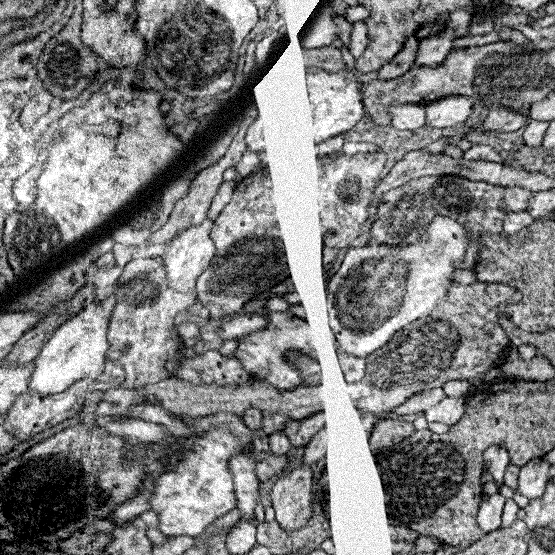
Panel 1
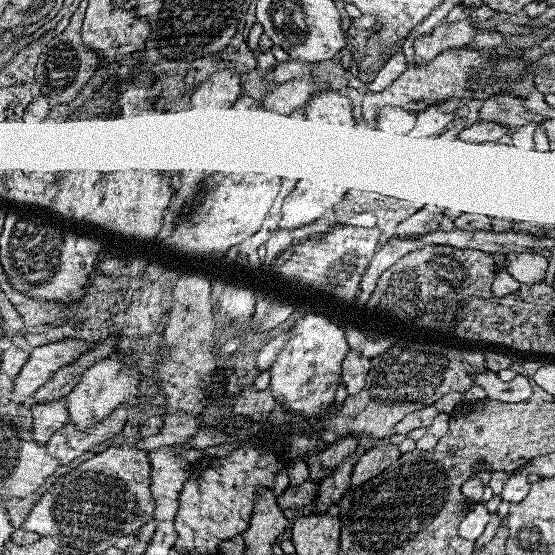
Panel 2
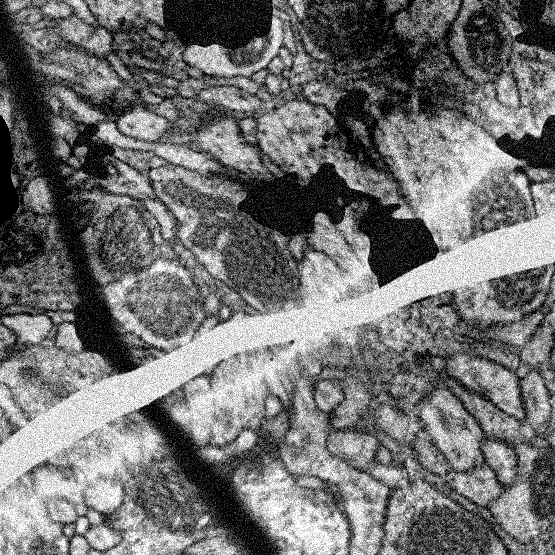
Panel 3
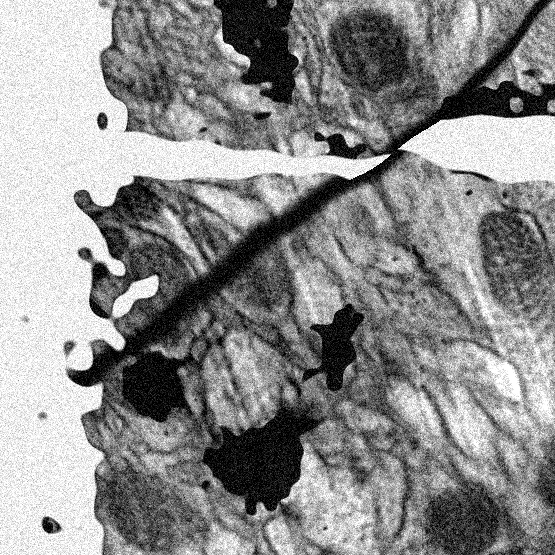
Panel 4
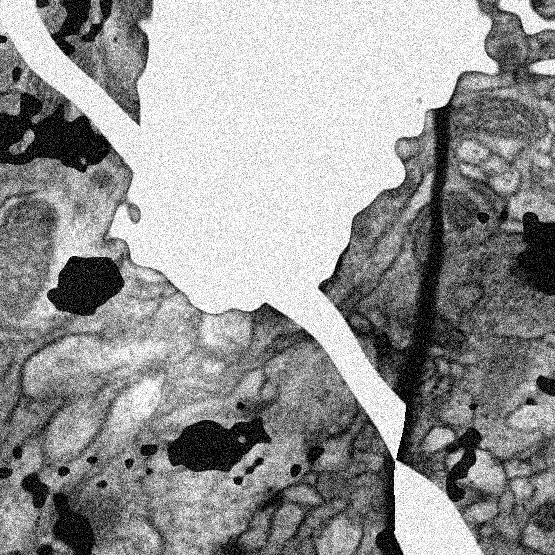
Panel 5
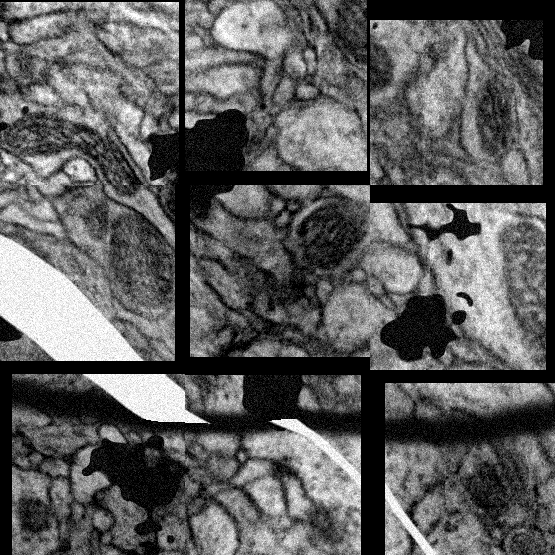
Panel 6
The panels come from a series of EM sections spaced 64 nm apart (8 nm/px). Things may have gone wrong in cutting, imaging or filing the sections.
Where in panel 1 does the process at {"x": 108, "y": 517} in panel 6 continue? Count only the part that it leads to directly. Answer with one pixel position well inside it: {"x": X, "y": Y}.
{"x": 490, "y": 517}

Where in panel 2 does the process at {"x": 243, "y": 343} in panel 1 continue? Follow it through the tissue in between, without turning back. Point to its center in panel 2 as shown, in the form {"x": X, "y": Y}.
{"x": 308, "y": 370}

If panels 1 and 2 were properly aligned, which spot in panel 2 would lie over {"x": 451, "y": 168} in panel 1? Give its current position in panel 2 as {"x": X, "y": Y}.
{"x": 443, "y": 236}

